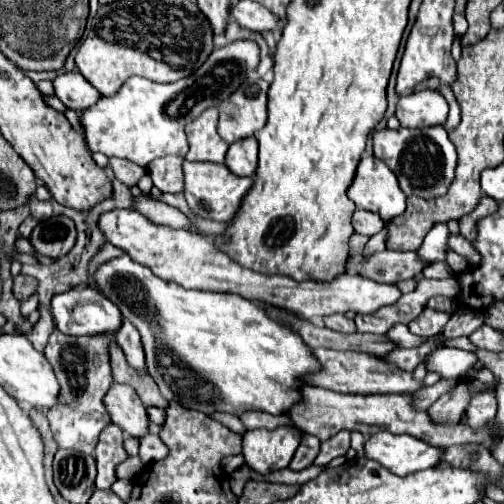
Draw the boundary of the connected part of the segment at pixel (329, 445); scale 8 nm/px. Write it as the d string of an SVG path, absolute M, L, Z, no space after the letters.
M338 431L334 437L322 441L320 455L316 457L316 465L326 465L332 459L344 455L350 449L350 433L348 431Z

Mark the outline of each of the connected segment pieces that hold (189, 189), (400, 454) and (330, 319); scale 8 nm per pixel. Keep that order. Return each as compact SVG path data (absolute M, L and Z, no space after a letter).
M184 161L184 195L192 211L200 217L214 219L214 221L230 221L236 217L242 199L248 195L248 191L254 185L252 177L236 177L226 165L218 163L192 163Z
M378 431L376 435L370 435L364 443L364 451L368 459L378 461L396 475L408 475L412 471L434 467L442 459L440 449L428 447L428 443L420 439L394 435L390 431Z
M328 315L324 317L324 325L332 331L340 331L340 333L354 333L356 325L352 319L344 317L344 315Z

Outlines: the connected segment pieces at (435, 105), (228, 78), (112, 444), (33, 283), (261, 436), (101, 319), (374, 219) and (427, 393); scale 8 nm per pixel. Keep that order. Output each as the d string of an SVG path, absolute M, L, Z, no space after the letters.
M424 89L402 95L396 107L396 117L402 127L434 127L448 119L448 101L440 91Z
M252 39L232 41L210 53L208 61L196 73L176 83L152 83L144 77L134 77L124 83L122 91L112 97L102 97L100 103L82 113L84 137L90 151L100 151L108 157L122 157L146 167L152 159L164 155L186 155L188 139L184 127L202 111L218 107L228 99L248 73L260 63L260 47Z
M114 423L106 425L106 429L100 433L96 451L94 451L96 463L98 463L98 477L96 487L98 489L110 489L116 477L116 467L128 459L128 453L124 449L124 437L120 427Z
M16 275L14 277L14 295L20 301L28 299L36 289L38 289L38 281L36 279L26 279L26 275Z
M282 425L272 431L252 429L244 433L242 453L246 463L256 473L272 473L276 469L288 467L298 445L302 441L302 431L292 425Z
M70 289L68 293L58 293L52 299L52 317L56 323L56 329L60 329L64 335L102 335L102 333L112 333L116 335L118 329L122 327L122 315L120 309L106 299L104 295L100 295L100 291L96 289Z
M356 209L354 217L352 217L352 227L354 227L356 233L372 237L372 235L376 235L384 227L384 221L380 219L380 215L376 215L372 211Z
M440 379L440 381L438 381L436 385L432 385L432 387L418 389L418 391L414 393L414 397L416 397L416 399L414 399L414 407L426 411L442 393L448 391L448 387L450 387L452 383L456 383L456 379Z

